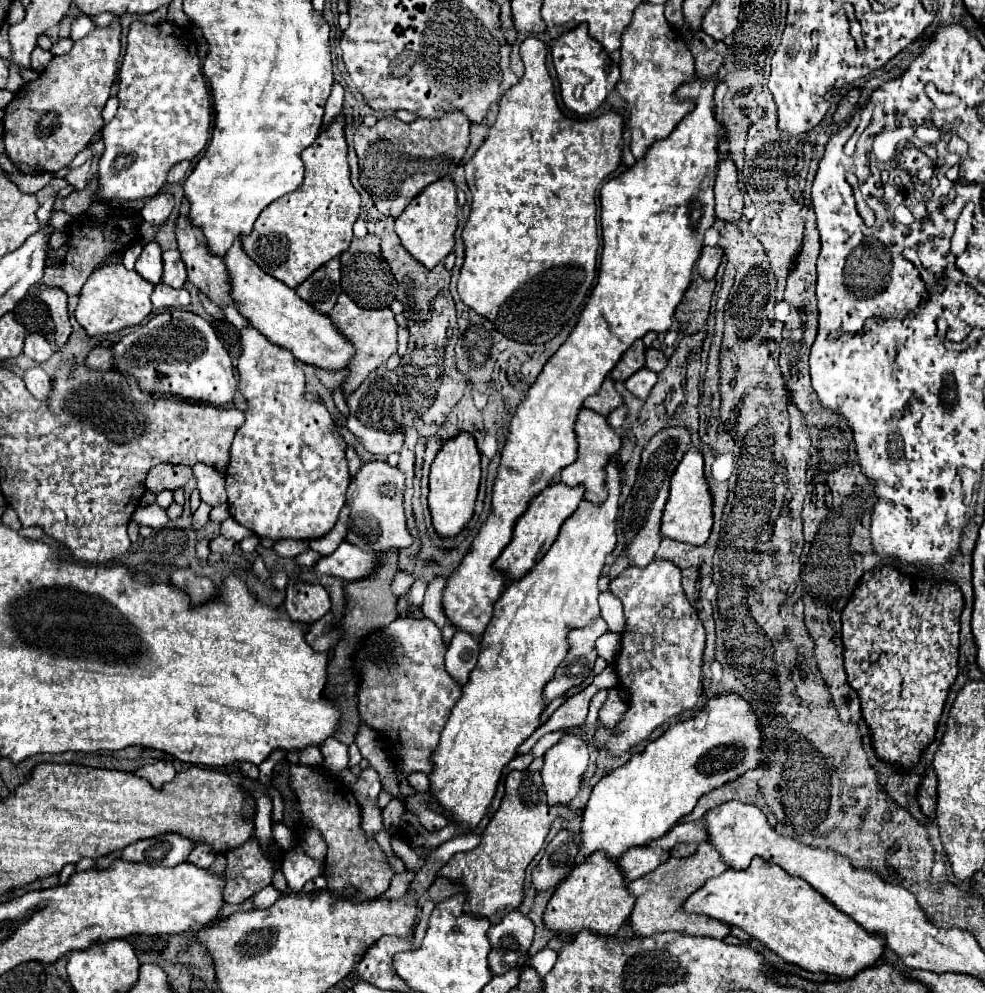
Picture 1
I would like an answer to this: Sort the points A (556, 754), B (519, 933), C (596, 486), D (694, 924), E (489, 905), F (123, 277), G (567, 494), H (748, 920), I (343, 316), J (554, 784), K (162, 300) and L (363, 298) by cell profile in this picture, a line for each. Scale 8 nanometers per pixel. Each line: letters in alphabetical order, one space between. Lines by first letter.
A J
B
C
D
E
F
G
H
I
K
L

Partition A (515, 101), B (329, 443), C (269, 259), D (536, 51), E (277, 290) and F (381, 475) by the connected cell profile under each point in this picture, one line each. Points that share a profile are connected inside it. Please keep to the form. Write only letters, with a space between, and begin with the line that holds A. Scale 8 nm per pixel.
A D
B
C
E
F

